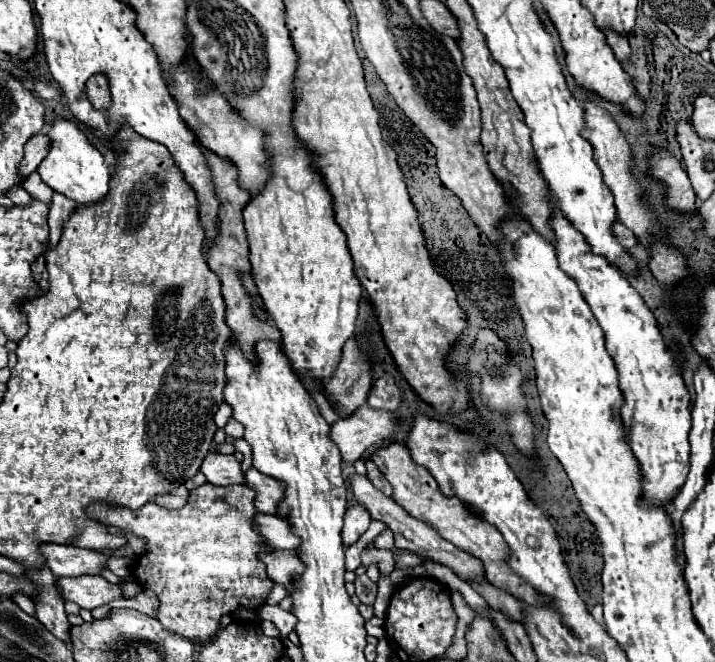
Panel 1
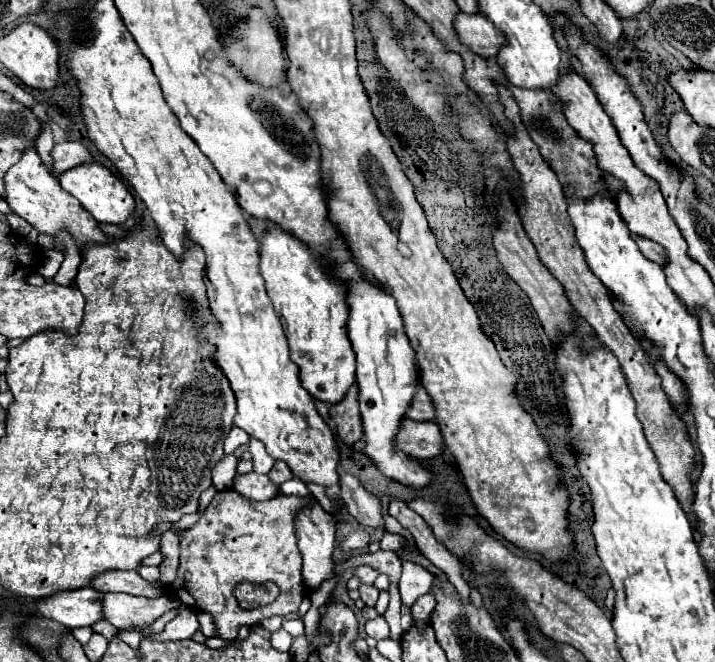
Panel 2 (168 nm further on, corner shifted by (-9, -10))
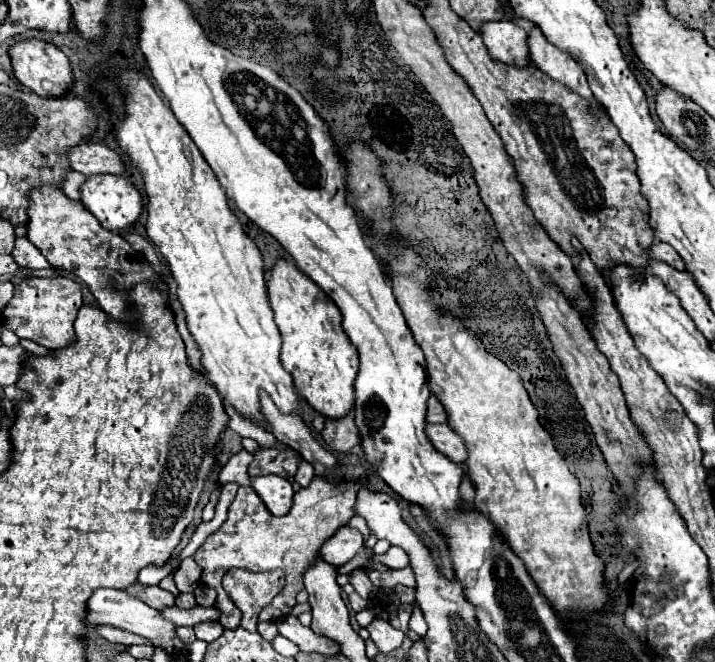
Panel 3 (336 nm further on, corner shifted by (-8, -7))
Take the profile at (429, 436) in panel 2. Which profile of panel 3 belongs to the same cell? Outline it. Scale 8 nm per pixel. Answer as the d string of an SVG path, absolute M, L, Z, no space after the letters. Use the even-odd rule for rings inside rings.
M428 424L428 436L432 440L432 444L444 454L448 456L452 462L460 464L468 458L468 450L464 440L448 426L448 424Z

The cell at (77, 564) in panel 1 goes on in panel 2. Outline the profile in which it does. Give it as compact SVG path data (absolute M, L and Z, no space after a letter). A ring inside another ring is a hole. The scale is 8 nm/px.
M105 571L91 579L91 587L95 591L119 591L129 595L145 595L145 597L159 597L163 595L161 583L149 583L139 577L137 571Z

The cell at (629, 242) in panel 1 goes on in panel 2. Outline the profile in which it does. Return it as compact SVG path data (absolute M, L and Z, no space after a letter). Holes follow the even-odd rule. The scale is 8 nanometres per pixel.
M635 237L635 243L639 245L641 253L643 253L647 259L663 265L663 247L661 247L661 245L657 245L657 243L653 243L651 239L645 239L645 237Z

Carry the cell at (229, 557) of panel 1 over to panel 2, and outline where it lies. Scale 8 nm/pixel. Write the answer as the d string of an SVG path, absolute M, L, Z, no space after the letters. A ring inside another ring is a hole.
M233 489L219 491L203 517L189 529L179 531L181 535L181 563L177 569L179 579L169 583L169 591L183 603L189 605L197 611L209 613L215 623L217 637L221 639L235 639L237 631L245 623L255 623L259 625L267 615L287 615L295 613L303 601L303 579L301 579L301 555L297 549L297 537L291 525L295 509L303 507L303 499L297 497L287 497L287 495L277 495L275 499L269 501L253 501L245 499ZM259 581L275 581L279 587L279 595L273 603L257 609L243 609L239 607L235 599L235 587L241 583L259 583Z

